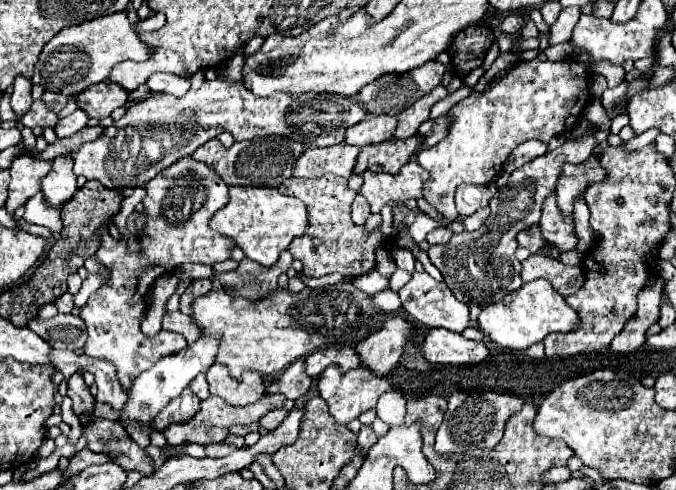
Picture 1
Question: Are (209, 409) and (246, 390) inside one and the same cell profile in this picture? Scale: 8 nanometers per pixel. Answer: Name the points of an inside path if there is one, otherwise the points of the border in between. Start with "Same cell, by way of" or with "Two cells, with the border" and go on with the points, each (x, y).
Two cells, with the border (211, 395), (219, 396), (220, 398), (222, 398), (224, 402), (226, 402), (227, 405), (242, 407), (257, 402), (265, 393), (267, 393)

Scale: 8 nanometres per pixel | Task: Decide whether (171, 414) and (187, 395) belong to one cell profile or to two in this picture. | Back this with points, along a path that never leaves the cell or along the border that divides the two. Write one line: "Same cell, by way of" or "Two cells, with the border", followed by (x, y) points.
Same cell, by way of (181, 412)

